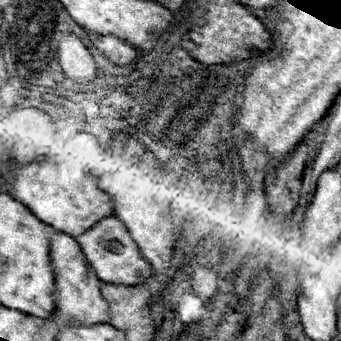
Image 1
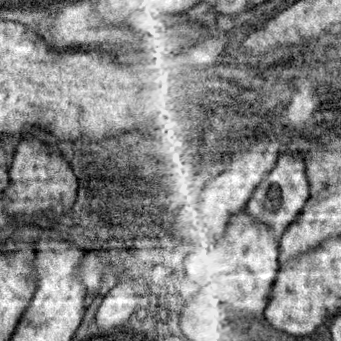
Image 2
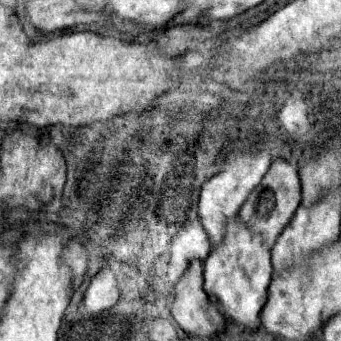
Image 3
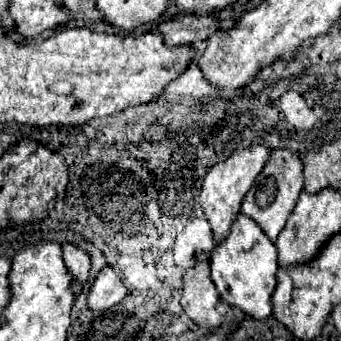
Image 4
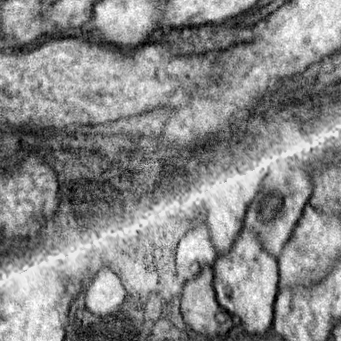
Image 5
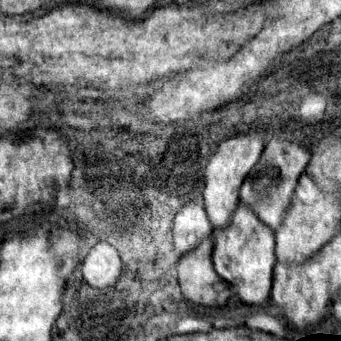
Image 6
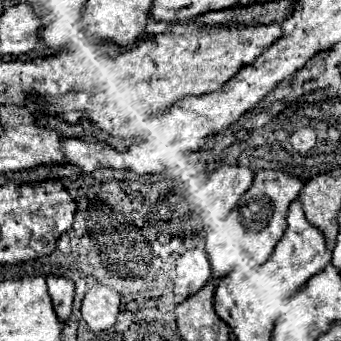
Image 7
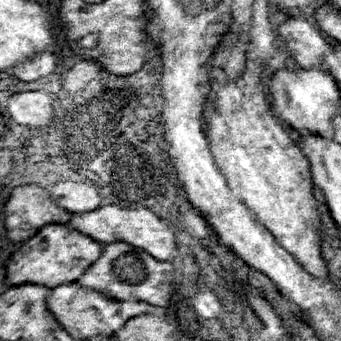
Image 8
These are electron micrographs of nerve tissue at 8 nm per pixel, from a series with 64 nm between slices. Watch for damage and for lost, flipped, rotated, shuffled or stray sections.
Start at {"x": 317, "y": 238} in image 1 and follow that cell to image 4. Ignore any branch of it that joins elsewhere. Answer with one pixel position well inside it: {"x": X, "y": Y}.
{"x": 128, "y": 3}

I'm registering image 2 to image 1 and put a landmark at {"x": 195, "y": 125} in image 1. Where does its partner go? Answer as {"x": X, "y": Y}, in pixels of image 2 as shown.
{"x": 139, "y": 168}

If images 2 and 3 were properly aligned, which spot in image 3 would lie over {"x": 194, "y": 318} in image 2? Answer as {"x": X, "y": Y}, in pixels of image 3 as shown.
{"x": 179, "y": 300}

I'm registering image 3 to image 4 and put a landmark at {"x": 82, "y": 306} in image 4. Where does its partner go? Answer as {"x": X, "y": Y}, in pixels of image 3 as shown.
{"x": 73, "y": 309}

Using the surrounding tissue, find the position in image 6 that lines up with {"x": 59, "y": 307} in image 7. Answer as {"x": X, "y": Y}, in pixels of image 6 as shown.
{"x": 59, "y": 268}

